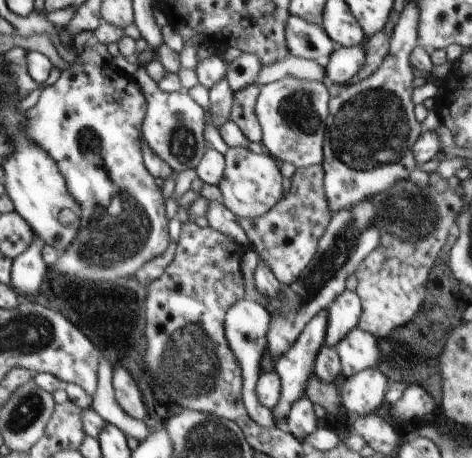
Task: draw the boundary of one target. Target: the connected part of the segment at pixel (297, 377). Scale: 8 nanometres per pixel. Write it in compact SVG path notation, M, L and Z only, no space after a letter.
M322 309L321 312L305 325L295 343L275 363L275 371L280 375L280 384L282 385L279 403L272 409L275 425L286 425L286 419L292 405L298 399L306 397L306 385L308 379L314 373L318 351L324 344L327 322L327 309Z

